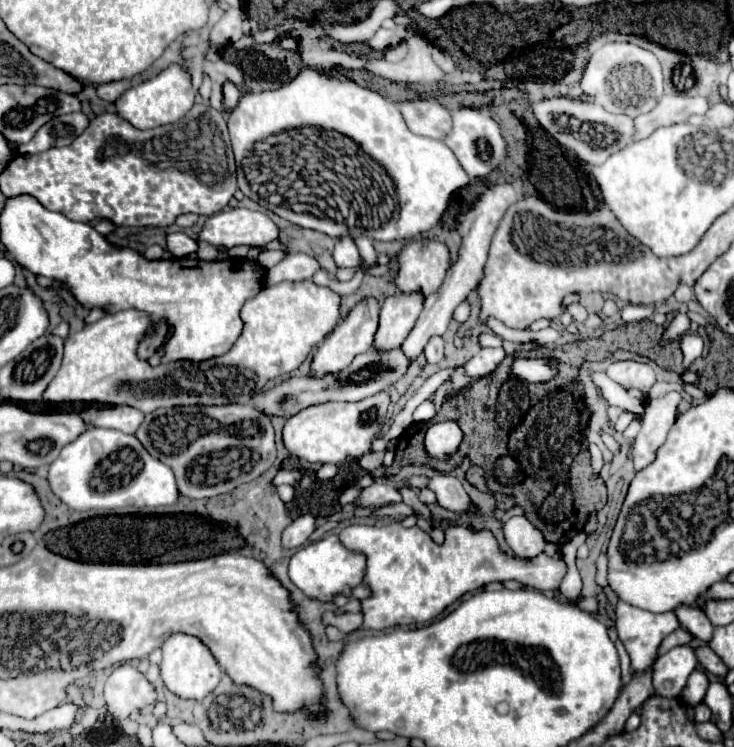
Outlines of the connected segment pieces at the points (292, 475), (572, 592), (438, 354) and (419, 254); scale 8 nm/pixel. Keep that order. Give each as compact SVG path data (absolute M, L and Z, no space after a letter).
M282 470L276 474L276 478L272 480L274 486L280 486L280 484L296 484L300 480L300 472L294 472L294 470Z
M570 562L566 578L560 584L560 592L568 600L576 600L580 596L580 592L582 592L582 578L580 578L580 574L578 574L578 570L576 570L576 566L572 562Z
M438 336L432 338L432 340L428 342L424 354L426 354L426 360L428 360L430 364L438 364L438 362L442 360L442 356L444 356L444 340L438 338Z
M434 240L412 242L398 256L398 272L394 282L404 294L420 292L428 298L428 294L442 286L450 266L452 258L446 244Z

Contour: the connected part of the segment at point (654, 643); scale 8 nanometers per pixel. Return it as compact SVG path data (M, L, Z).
M618 600L618 604L616 604L616 630L618 630L618 638L624 644L628 656L632 660L632 664L630 664L632 672L636 672L636 674L646 672L652 666L654 658L658 656L658 648L660 648L662 640L670 632L674 632L676 628L678 628L678 620L674 616L674 612L652 614L652 612L648 612L644 608L632 606L632 604L622 602L622 600Z

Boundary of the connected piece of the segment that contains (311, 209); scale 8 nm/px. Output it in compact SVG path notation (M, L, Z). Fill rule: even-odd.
M304 68L300 76L296 76L296 80L284 88L260 94L244 94L228 116L228 130L238 167L240 190L260 206L276 212L280 218L334 238L368 236L372 240L386 242L412 240L438 226L444 218L444 212L448 210L452 194L470 184L470 176L460 168L454 152L444 142L412 134L392 100L354 84L340 72L320 74L314 68ZM280 176L290 180L290 190L294 192L292 200L288 200L288 196L284 196L284 188L276 184ZM254 192L260 192L260 196L268 198L258 198ZM338 208L340 216L334 216Z

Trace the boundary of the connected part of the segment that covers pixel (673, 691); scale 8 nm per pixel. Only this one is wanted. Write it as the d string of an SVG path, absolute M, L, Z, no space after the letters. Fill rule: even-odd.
M676 646L662 654L652 668L654 694L664 698L680 698L688 676L696 668L696 656L690 646Z

